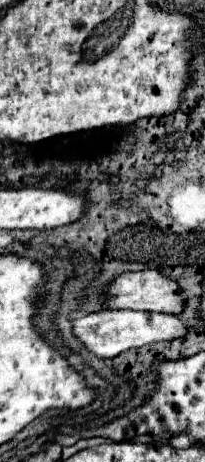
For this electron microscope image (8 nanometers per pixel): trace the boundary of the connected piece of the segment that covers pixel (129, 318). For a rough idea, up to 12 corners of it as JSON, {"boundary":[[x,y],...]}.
{"boundary":[[102,309],[72,319],[96,357],[186,335],[176,315]]}

